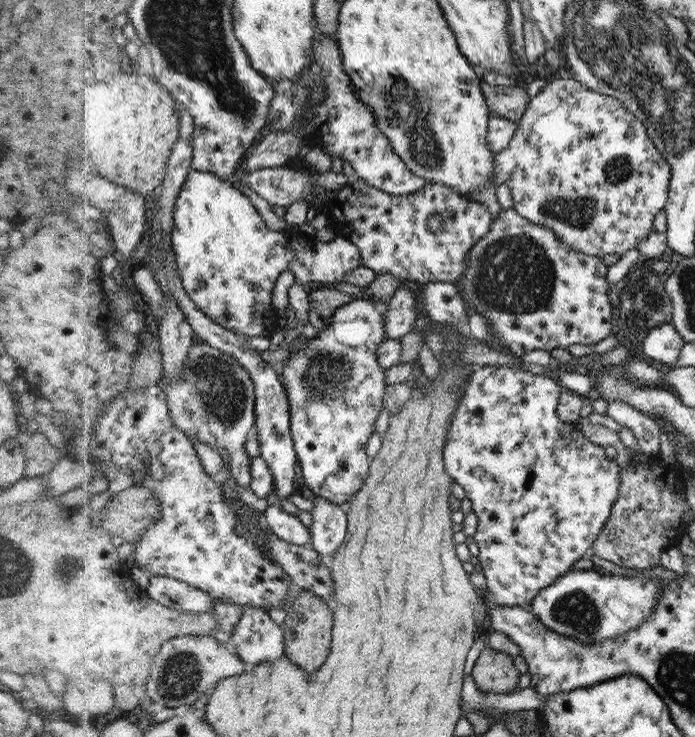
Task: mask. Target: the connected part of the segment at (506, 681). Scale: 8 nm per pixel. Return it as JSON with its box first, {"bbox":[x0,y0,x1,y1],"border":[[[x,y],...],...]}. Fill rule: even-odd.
{"bbox":[472,646,518,694],"border":[[[482,646],[482,652],[474,664],[472,677],[477,687],[496,694],[510,693],[518,685],[518,670],[512,664],[512,658],[494,651],[488,646]],[[508,664],[512,668],[508,668]]]}

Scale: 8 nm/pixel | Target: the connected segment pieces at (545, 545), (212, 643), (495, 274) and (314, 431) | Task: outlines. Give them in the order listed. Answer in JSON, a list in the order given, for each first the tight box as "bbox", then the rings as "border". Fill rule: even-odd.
[{"bbox":[443,365,621,606],"border":[[[484,365],[476,368],[467,378],[461,397],[457,400],[457,407],[451,416],[448,427],[448,442],[443,448],[443,460],[446,462],[446,471],[451,475],[466,493],[466,498],[472,502],[474,514],[478,516],[478,526],[473,535],[476,546],[479,548],[478,569],[484,572],[488,593],[495,606],[528,606],[531,600],[543,588],[550,586],[559,576],[566,575],[572,570],[572,564],[586,554],[588,548],[593,547],[599,538],[603,527],[609,522],[615,500],[619,498],[621,488],[621,468],[616,460],[611,460],[604,453],[604,447],[588,441],[582,436],[577,424],[564,422],[558,415],[558,402],[564,389],[551,377],[530,374],[523,369],[512,369],[506,366],[496,367]]]},{"bbox":[147,634,250,709],"border":[[[183,634],[166,642],[156,657],[147,684],[148,696],[161,707],[175,709],[179,706],[192,706],[200,700],[202,694],[211,694],[221,680],[246,675],[250,668],[233,647],[222,644],[215,636]]]},{"bbox":[455,208,612,356],"border":[[[514,208],[502,209],[490,231],[469,250],[467,267],[455,282],[463,303],[489,320],[501,346],[522,356],[533,350],[568,349],[577,344],[596,344],[608,338],[612,306],[606,296],[606,266],[596,256],[571,249],[551,229],[534,224]]]},{"bbox":[282,300,392,506],"border":[[[354,300],[350,304],[344,304],[344,306],[335,308],[328,328],[319,331],[318,335],[314,334],[312,337],[308,337],[308,345],[294,351],[283,369],[284,378],[282,379],[291,402],[292,435],[296,442],[295,445],[303,470],[303,477],[307,486],[316,496],[327,498],[334,504],[346,506],[352,498],[355,498],[357,492],[368,480],[368,475],[371,474],[372,460],[368,460],[368,444],[372,444],[372,436],[376,436],[376,432],[380,432],[380,416],[384,416],[384,408],[388,408],[388,388],[392,388],[392,384],[388,384],[388,368],[384,368],[380,364],[380,360],[377,359],[377,350],[386,341],[385,336],[387,336],[387,330],[384,330],[384,320],[382,320],[380,312],[376,312],[374,306],[364,302],[364,300]],[[366,314],[374,314],[372,318],[376,318],[376,320],[366,320]]]}]

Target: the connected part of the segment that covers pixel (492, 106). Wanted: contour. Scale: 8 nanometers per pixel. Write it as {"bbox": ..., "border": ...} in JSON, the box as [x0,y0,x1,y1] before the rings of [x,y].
{"bbox":[480,82,530,123],"border":[[[482,82],[480,90],[487,97],[487,107],[490,109],[490,114],[516,123],[519,122],[530,102],[527,88],[524,89],[516,84],[514,86],[493,86]]]}

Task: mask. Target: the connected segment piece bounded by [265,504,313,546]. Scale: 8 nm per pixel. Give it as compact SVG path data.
M272 504L266 511L266 524L282 540L288 540L297 545L312 546L313 532L304 525L298 515L286 512L282 506Z

